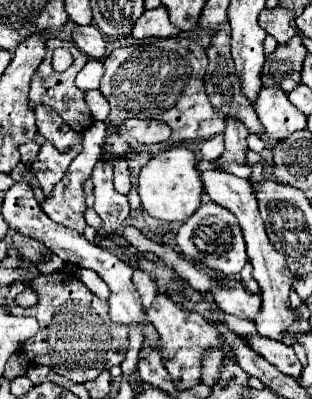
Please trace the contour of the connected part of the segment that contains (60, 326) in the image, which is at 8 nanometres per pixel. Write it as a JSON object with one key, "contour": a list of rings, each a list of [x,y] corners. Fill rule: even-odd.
{"contour":[[[67,273],[39,275],[31,281],[31,289],[39,297],[37,321],[41,325],[39,333],[21,347],[31,363],[47,365],[75,383],[93,381],[103,371],[121,365],[127,353],[127,327],[109,319],[107,301],[95,297],[75,275]]]}

